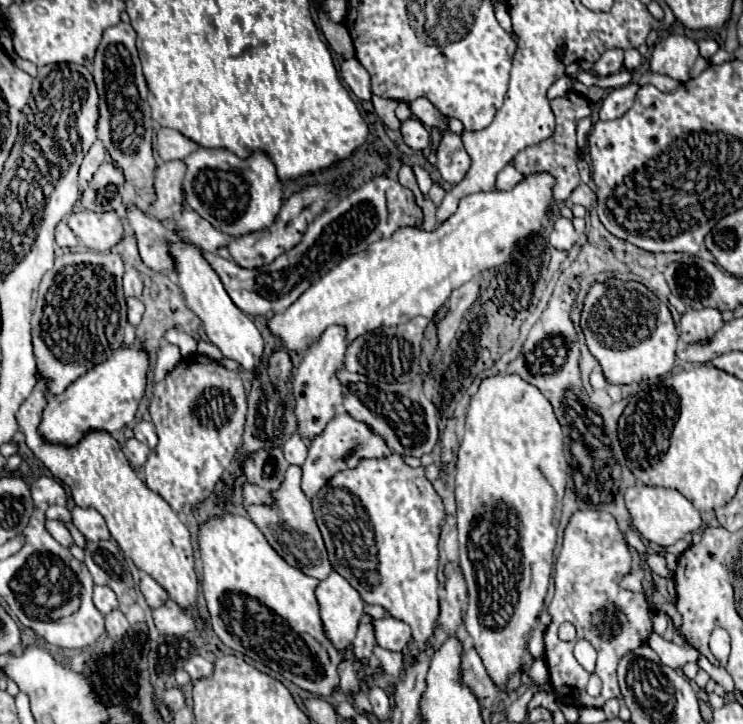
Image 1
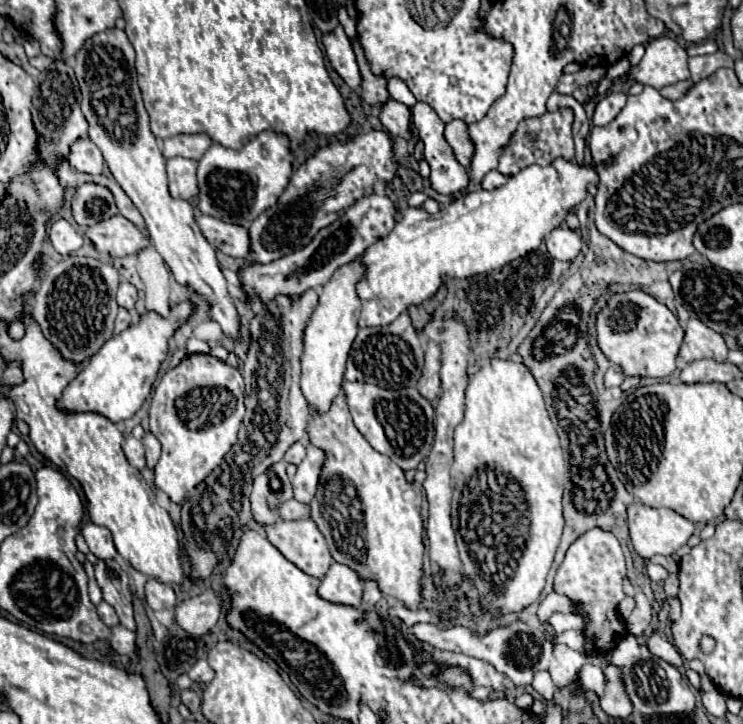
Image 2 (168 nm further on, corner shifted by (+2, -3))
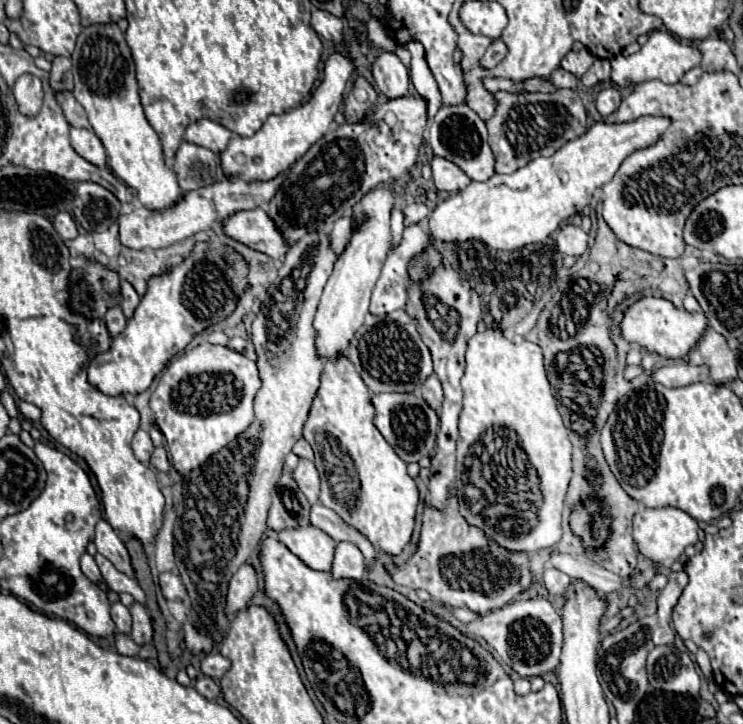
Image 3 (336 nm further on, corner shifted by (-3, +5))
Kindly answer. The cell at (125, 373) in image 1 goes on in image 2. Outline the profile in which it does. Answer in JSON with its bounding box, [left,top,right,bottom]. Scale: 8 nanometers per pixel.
[57,304,189,424]

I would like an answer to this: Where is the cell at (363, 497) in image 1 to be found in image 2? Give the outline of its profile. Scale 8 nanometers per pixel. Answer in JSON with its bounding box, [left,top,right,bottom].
[309,394,425,610]

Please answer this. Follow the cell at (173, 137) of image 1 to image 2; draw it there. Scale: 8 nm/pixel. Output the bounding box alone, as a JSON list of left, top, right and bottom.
[163,134,213,160]

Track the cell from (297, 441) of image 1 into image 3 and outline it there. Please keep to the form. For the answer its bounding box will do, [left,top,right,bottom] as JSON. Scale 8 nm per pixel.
[294,438,314,460]

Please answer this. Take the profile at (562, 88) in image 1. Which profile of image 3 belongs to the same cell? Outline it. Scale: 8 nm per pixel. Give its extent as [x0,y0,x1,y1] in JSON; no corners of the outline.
[548,68,578,90]

